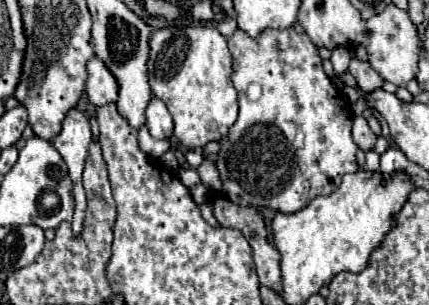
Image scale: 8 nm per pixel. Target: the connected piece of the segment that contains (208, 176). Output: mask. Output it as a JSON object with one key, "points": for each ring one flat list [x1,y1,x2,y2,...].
{"points":[[209,156,203,158,203,162,199,164,197,172,199,172,199,176,201,176,201,182,203,182,211,192,221,192,221,178,219,178,219,172,217,172,215,162,213,162]]}

